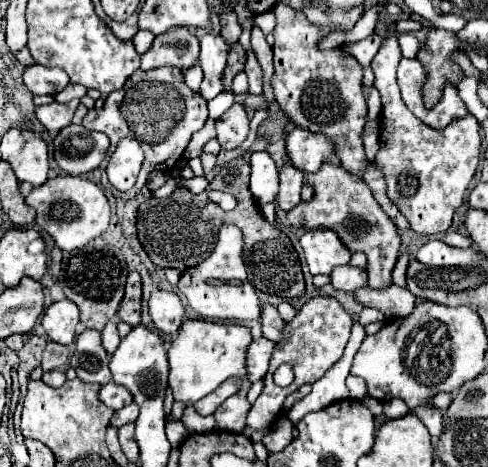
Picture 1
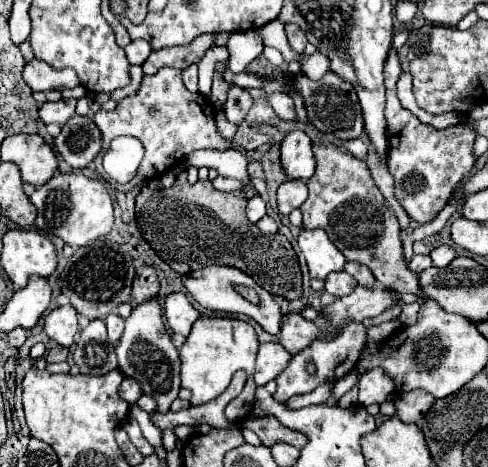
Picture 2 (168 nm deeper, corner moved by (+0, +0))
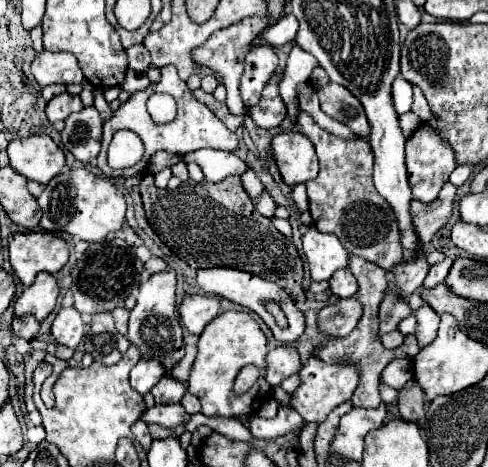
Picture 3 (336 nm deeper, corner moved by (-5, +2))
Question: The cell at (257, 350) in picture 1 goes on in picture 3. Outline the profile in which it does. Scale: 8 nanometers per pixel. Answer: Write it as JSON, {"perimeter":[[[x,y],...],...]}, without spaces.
{"perimeter":[[[276,346],[266,356],[266,382],[278,386],[284,378],[300,370],[300,356],[294,346]]]}

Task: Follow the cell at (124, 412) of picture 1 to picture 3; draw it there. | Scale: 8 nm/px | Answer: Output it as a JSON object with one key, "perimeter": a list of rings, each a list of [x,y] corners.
{"perimeter":[[[162,378],[150,392],[152,392],[156,404],[176,404],[184,396],[186,386],[182,382],[178,382],[176,378],[172,378],[172,380]]]}

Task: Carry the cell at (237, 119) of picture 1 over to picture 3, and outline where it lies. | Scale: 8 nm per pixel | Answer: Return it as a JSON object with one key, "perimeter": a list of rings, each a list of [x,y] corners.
{"perimeter":[[[266,44],[256,46],[246,54],[244,72],[240,78],[240,96],[246,108],[252,108],[260,100],[260,94],[276,68],[278,68],[276,52]]]}

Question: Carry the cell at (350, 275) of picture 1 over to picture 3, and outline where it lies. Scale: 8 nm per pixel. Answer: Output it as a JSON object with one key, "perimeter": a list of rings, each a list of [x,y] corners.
{"perimeter":[[[348,268],[336,272],[328,282],[330,282],[330,292],[338,298],[348,298],[358,292],[358,282]]]}

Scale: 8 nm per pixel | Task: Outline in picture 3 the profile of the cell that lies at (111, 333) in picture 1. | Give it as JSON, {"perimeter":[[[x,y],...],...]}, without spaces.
{"perimeter":[[[118,306],[118,308],[112,310],[112,316],[114,316],[114,320],[116,320],[116,330],[118,330],[120,334],[126,334],[126,326],[128,326],[128,316],[130,316],[130,312],[128,312],[124,306]]]}

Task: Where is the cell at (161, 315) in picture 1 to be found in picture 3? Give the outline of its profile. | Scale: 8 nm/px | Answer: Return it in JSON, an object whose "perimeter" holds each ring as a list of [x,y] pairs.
{"perimeter":[[[186,294],[178,306],[180,322],[192,334],[200,334],[204,326],[220,314],[220,302],[206,294]]]}

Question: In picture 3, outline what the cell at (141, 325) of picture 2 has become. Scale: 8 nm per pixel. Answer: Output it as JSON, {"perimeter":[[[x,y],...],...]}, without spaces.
{"perimeter":[[[166,270],[152,274],[140,284],[138,302],[130,312],[126,338],[140,350],[142,360],[158,360],[166,368],[166,376],[172,376],[172,368],[184,358],[182,326],[176,314],[176,272]]]}

